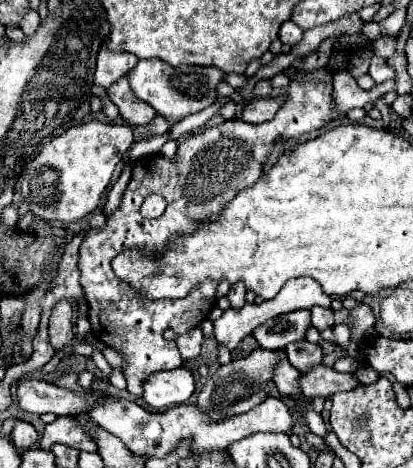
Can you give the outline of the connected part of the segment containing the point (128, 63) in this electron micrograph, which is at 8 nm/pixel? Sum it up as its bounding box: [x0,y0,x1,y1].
[95,45,139,89]

